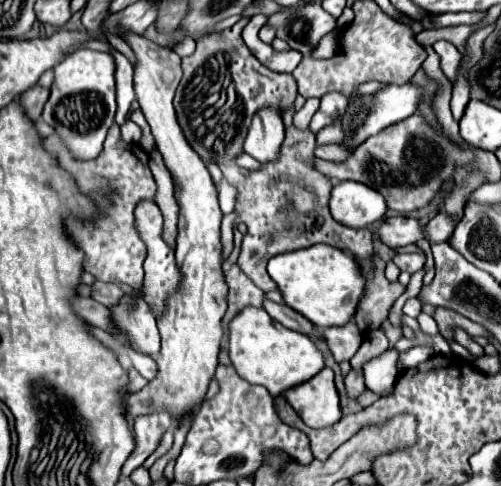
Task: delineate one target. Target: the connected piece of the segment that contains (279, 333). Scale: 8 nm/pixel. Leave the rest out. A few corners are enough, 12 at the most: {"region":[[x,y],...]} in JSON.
{"region":[[244,308],[230,360],[272,396],[326,364],[316,342]]}

